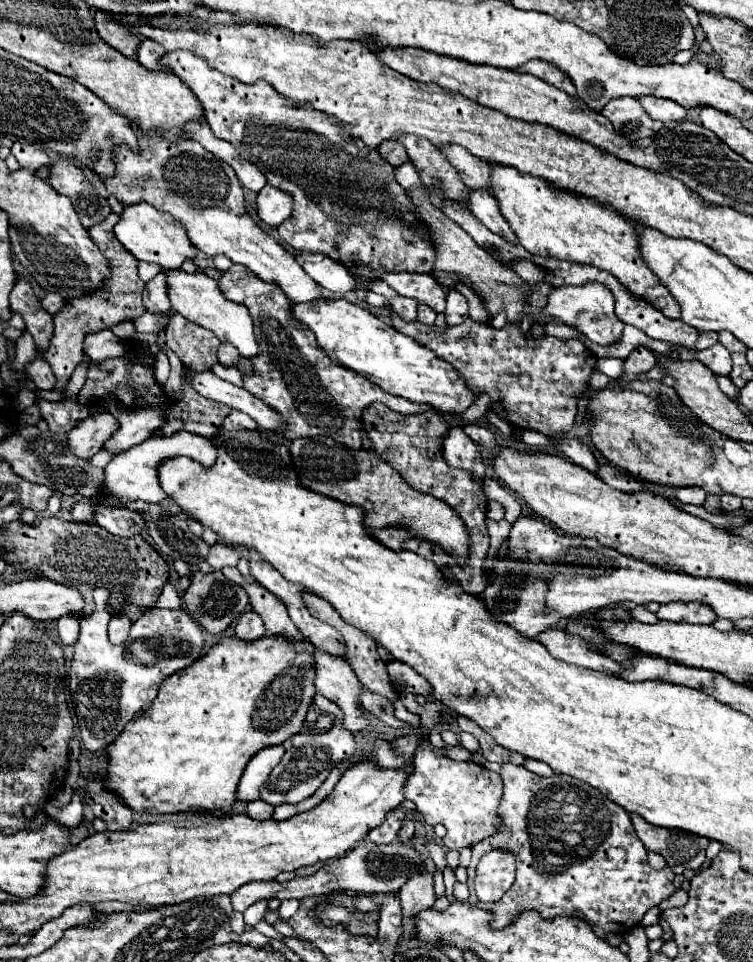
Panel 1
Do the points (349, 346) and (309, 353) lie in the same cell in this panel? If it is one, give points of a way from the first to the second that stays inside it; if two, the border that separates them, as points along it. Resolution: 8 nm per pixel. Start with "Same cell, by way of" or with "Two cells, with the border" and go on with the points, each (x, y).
Two cells, with the border (294, 317), (300, 324), (304, 324), (305, 327), (313, 331), (319, 347), (329, 356), (329, 359), (359, 372), (371, 380)

